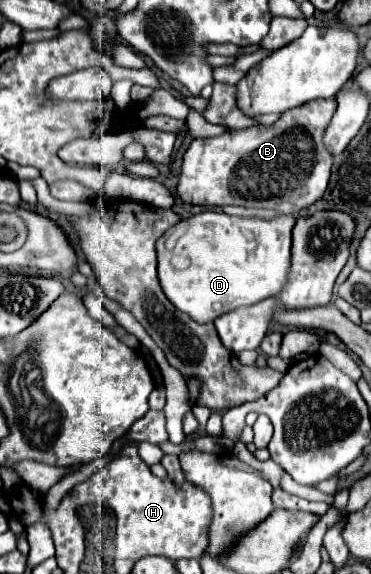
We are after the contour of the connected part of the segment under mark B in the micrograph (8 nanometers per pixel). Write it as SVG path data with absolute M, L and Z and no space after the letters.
M318 99L318 101L306 103L304 107L296 107L292 111L282 113L282 117L268 127L260 125L260 127L224 133L220 137L194 139L188 151L184 153L184 163L182 163L180 183L178 183L178 197L184 203L204 205L204 207L240 205L240 207L274 209L286 215L298 215L298 211L316 203L328 187L332 155L328 155L322 143L322 135L334 111L336 111L334 99Z

